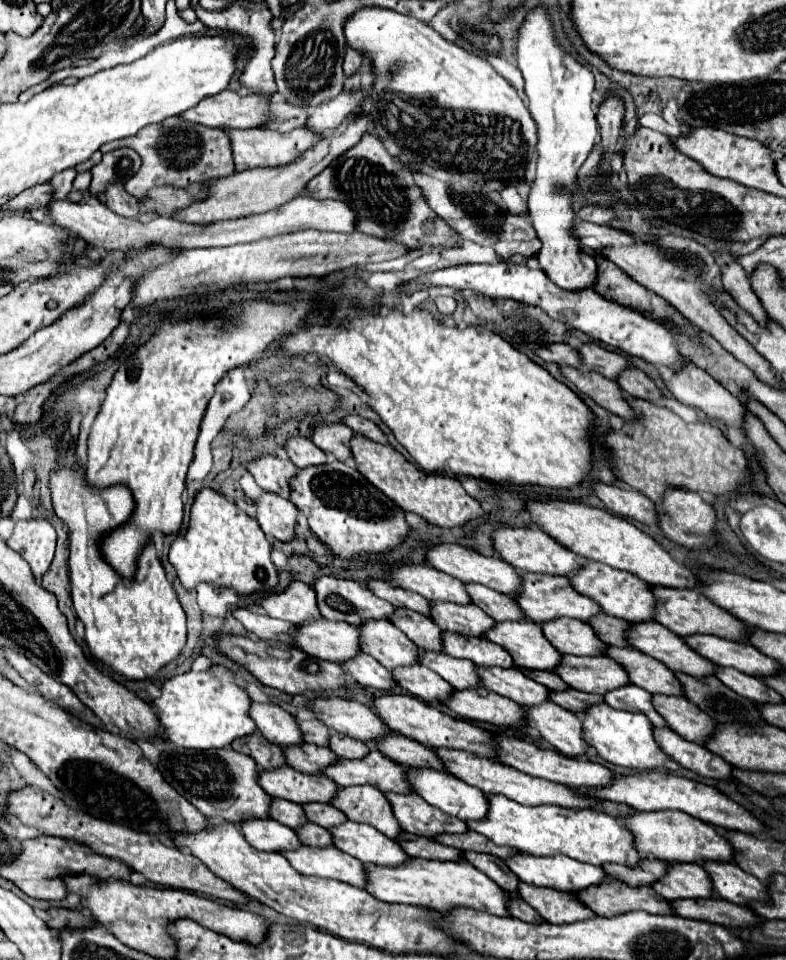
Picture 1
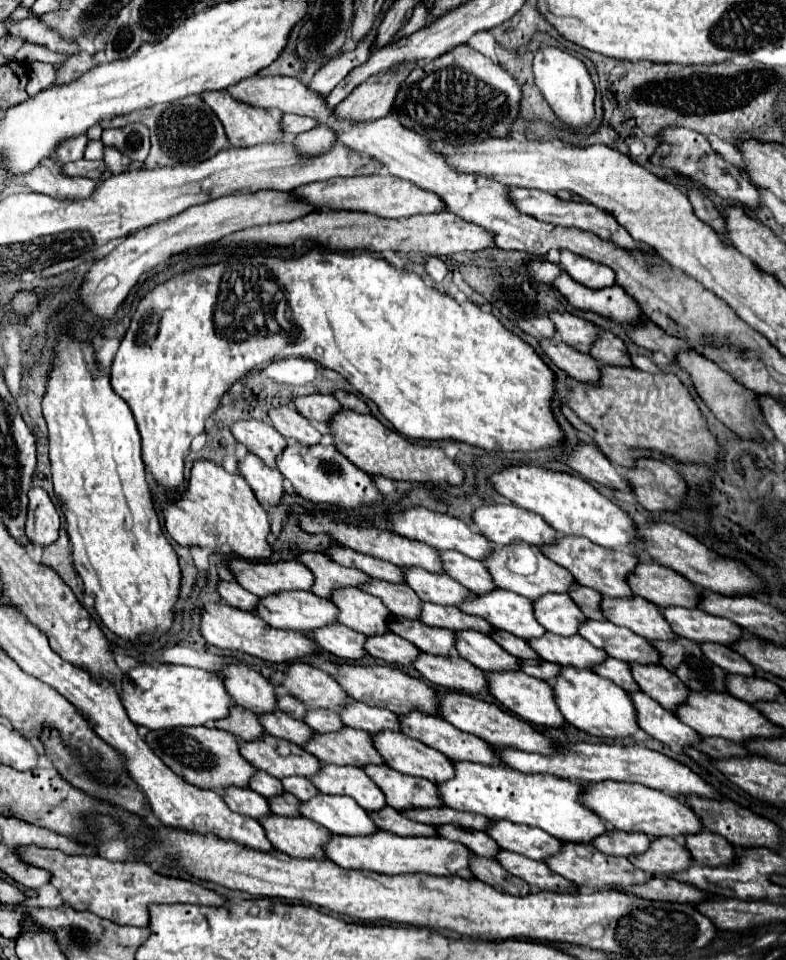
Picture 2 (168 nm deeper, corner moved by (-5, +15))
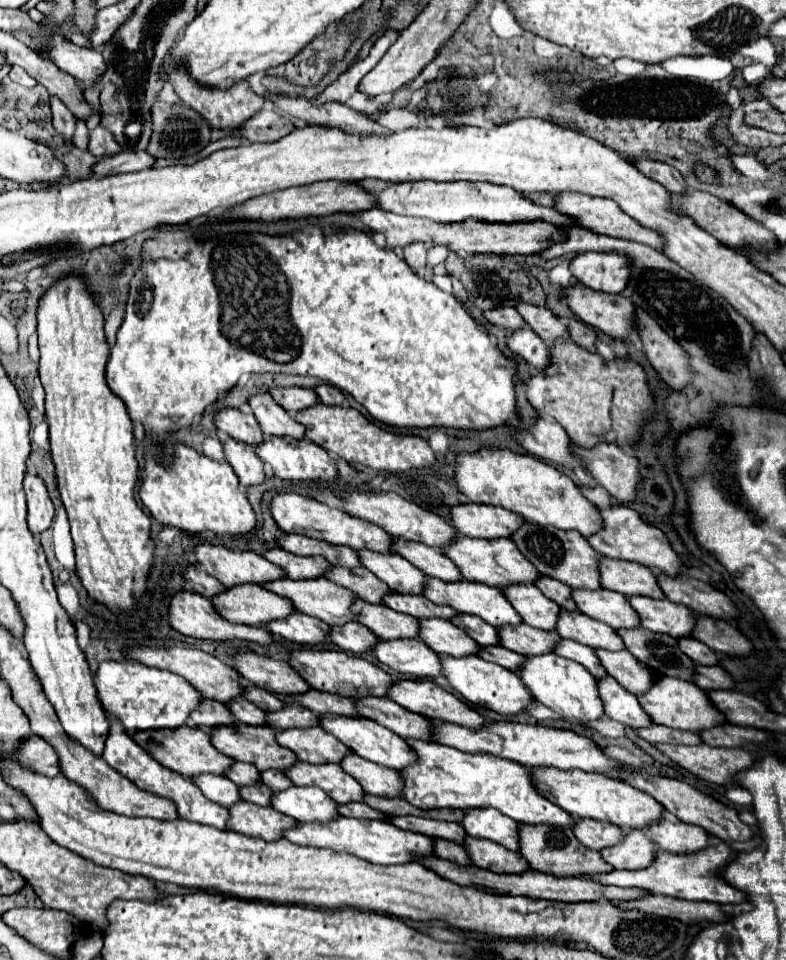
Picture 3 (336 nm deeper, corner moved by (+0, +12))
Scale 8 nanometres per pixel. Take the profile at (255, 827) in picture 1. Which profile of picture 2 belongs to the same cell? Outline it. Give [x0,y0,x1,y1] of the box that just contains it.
[219,785,271,819]

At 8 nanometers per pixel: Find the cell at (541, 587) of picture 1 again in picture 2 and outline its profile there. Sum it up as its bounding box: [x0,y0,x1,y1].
[483,541,575,601]

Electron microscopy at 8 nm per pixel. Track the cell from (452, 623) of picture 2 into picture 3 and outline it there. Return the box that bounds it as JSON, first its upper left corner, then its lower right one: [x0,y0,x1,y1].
[384,594,458,620]

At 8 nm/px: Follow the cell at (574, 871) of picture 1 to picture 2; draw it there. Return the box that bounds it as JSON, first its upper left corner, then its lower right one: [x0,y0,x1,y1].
[487,821,561,861]

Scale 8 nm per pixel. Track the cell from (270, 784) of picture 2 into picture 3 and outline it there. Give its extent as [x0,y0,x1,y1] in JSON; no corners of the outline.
[226,762,262,786]

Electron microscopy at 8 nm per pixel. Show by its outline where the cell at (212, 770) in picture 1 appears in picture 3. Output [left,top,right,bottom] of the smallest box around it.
[134,726,234,778]

